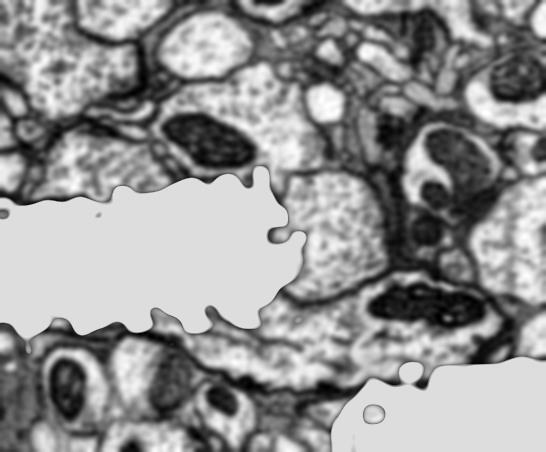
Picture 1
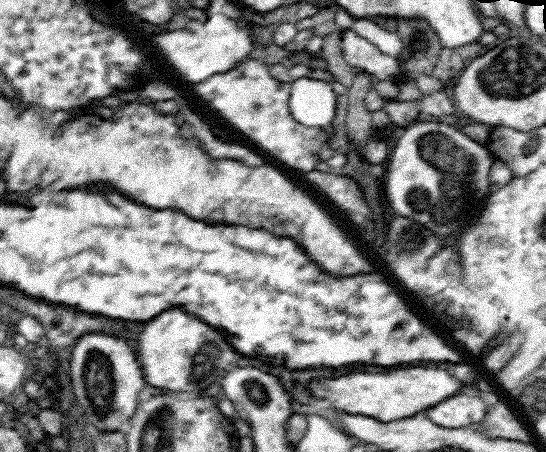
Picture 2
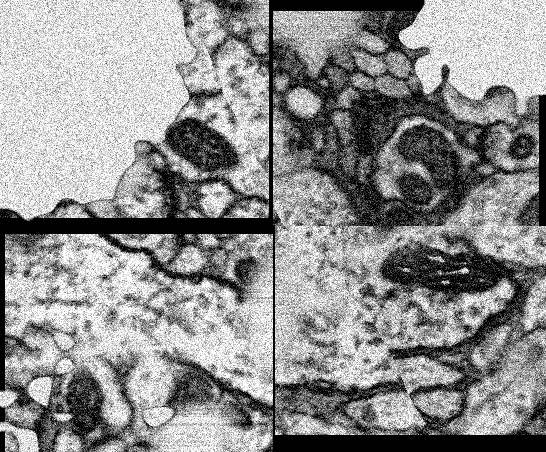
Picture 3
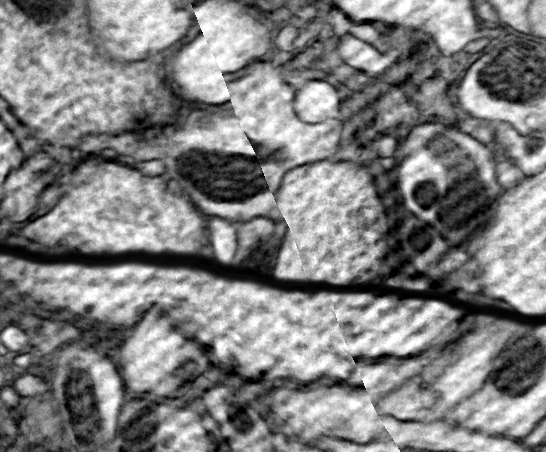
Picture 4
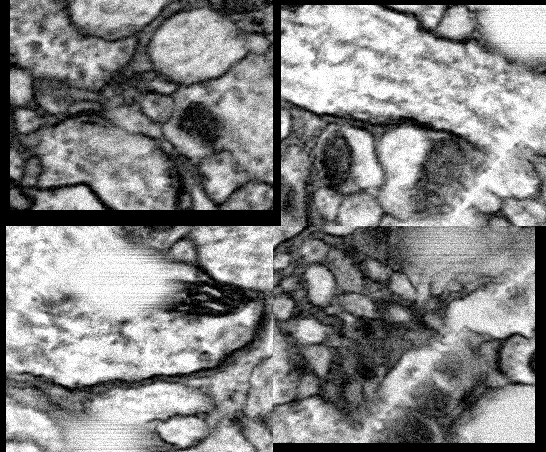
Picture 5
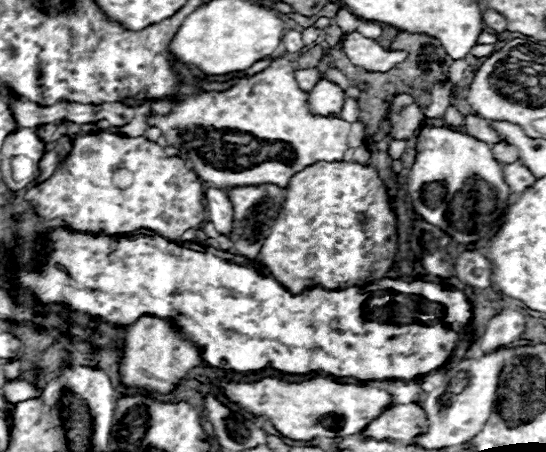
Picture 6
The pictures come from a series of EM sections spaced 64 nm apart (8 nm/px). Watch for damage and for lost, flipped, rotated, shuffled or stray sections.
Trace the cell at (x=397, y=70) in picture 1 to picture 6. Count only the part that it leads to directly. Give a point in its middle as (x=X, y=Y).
(x=365, y=54)

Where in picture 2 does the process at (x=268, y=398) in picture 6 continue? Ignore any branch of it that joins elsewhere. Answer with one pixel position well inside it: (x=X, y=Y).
(x=398, y=395)

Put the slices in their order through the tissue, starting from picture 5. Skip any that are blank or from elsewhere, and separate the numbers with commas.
5, 3, 1, 2, 4, 6

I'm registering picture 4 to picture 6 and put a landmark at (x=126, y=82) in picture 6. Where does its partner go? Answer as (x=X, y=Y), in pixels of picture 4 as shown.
(x=131, y=109)

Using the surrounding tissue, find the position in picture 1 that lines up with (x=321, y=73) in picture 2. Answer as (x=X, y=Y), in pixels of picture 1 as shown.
(x=332, y=74)

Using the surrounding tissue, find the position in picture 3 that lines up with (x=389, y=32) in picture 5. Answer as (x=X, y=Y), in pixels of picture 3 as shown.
(x=120, y=270)

